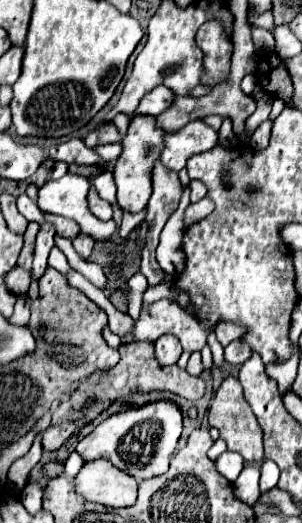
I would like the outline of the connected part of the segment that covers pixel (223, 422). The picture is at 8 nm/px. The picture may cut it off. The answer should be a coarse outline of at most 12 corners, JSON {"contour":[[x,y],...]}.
{"contour":[[238,379],[222,381],[208,423],[228,451],[264,459],[263,433]]}

